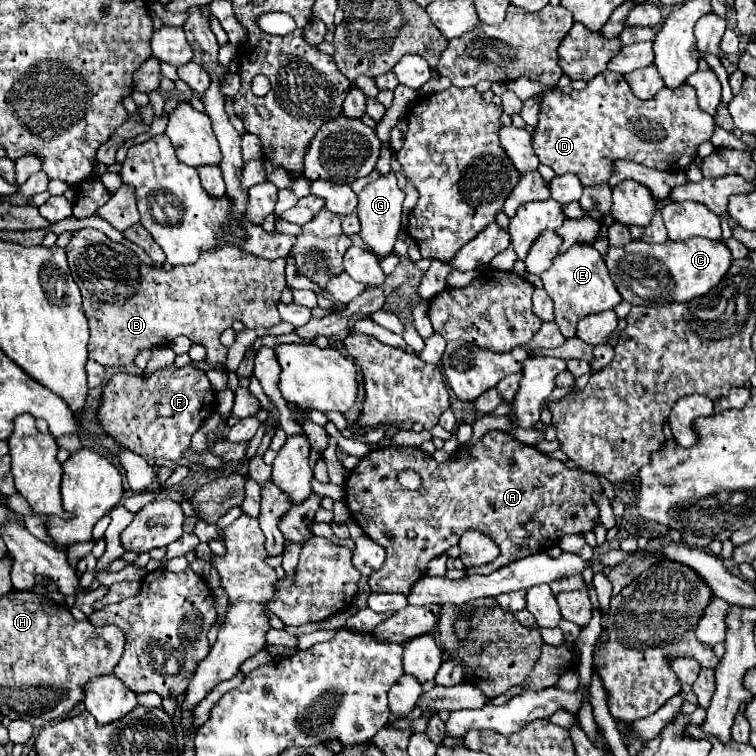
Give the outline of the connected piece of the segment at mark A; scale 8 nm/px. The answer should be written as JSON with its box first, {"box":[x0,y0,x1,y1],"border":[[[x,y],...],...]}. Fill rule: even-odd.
{"box":[345,432,603,596],"border":[[[487,432],[475,446],[463,448],[453,460],[445,464],[437,464],[433,456],[425,454],[419,448],[371,450],[359,460],[359,464],[349,472],[345,480],[345,504],[353,520],[373,542],[383,546],[387,552],[387,560],[377,570],[377,574],[369,576],[371,592],[399,592],[405,596],[411,592],[411,586],[425,576],[427,562],[445,554],[447,548],[455,546],[465,530],[479,530],[491,536],[491,540],[501,550],[501,554],[491,563],[466,568],[467,576],[489,575],[497,568],[511,564],[523,556],[549,550],[565,534],[585,534],[593,530],[599,520],[599,506],[593,502],[595,492],[603,492],[595,474],[583,472],[581,468],[571,470],[563,466],[563,462],[543,456],[539,450],[513,440],[505,432]],[[407,468],[415,470],[423,480],[423,486],[417,492],[407,490],[397,482],[399,472]],[[387,530],[393,534],[391,540],[383,536],[383,532]],[[407,530],[415,530],[417,536],[409,540]]]}

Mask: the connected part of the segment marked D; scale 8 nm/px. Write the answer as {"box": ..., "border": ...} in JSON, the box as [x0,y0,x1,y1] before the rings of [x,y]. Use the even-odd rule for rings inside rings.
{"box":[533,72,715,186],"border":[[[601,72],[593,80],[587,82],[585,90],[573,90],[563,94],[561,88],[547,90],[541,98],[539,122],[533,132],[533,152],[541,164],[547,164],[555,170],[555,174],[571,172],[575,174],[583,186],[607,182],[613,172],[613,160],[633,160],[637,164],[657,168],[657,170],[685,170],[697,156],[697,146],[705,140],[711,140],[715,130],[715,120],[697,106],[695,90],[689,84],[679,86],[677,90],[661,88],[653,100],[639,100],[625,78],[617,72]]]}

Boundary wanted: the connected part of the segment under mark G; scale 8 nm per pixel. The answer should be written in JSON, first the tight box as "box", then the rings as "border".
{"box":[357,172,405,258],"border":[[[393,172],[381,174],[377,180],[369,182],[361,192],[359,192],[359,204],[357,204],[357,216],[361,220],[361,240],[365,246],[377,254],[377,258],[385,258],[391,254],[397,232],[399,232],[399,222],[401,222],[401,204],[405,200],[405,192],[397,186],[397,176]]]}

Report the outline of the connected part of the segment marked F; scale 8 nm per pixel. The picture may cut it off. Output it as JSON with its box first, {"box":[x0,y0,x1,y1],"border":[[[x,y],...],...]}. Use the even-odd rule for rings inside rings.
{"box":[99,366,217,460],"border":[[[167,366],[153,376],[115,374],[103,390],[99,408],[99,424],[119,444],[131,452],[139,452],[145,460],[167,458],[181,460],[191,444],[191,436],[217,410],[217,398],[203,370],[195,366]]]}

